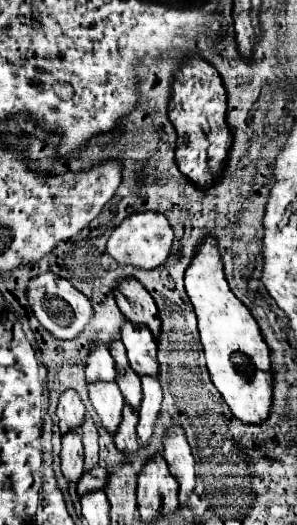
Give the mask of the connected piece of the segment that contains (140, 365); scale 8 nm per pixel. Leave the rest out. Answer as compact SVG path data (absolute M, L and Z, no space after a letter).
M129 321L121 327L121 341L127 349L129 363L139 377L159 377L159 361L157 361L157 343L149 329L137 329L129 325Z

